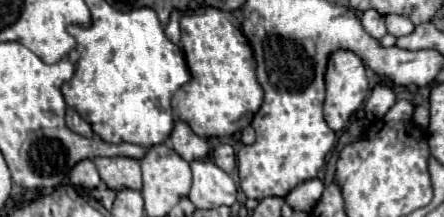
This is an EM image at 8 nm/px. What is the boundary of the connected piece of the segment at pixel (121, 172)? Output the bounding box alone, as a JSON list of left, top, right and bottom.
[93,156,141,190]

